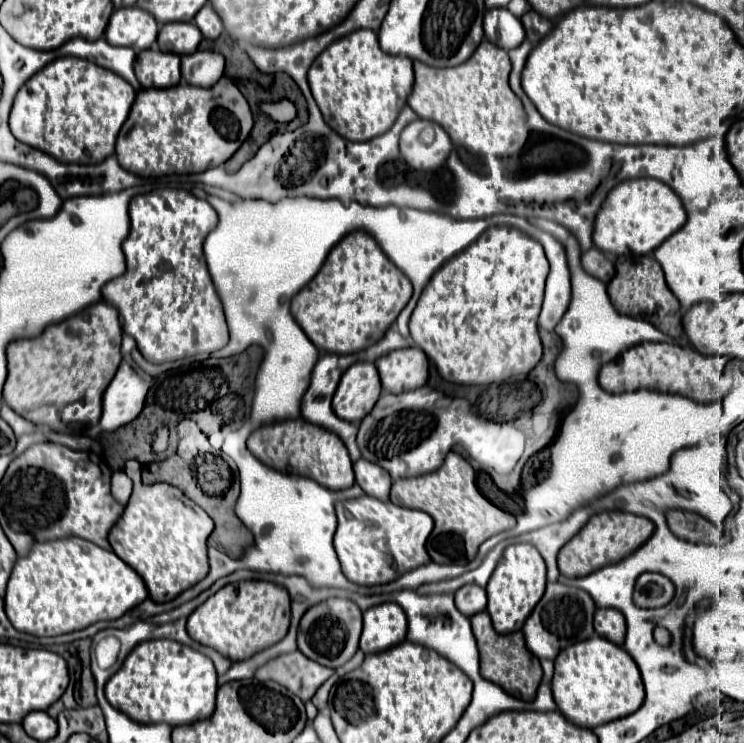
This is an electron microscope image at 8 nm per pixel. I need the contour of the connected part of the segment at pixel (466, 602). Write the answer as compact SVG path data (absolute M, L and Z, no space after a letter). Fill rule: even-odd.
M467 584L455 592L455 604L461 614L473 616L473 614L485 610L487 592L485 592L485 588L481 588L477 584Z

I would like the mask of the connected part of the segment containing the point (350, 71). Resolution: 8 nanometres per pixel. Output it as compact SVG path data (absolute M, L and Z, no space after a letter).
M361 28L335 40L329 48L325 48L315 58L315 62L309 68L309 86L327 124L343 138L349 138L351 142L359 142L359 140L363 142L363 140L381 136L393 126L399 110L405 106L407 96L413 88L413 62L407 56L385 54L379 48L377 34L369 28Z

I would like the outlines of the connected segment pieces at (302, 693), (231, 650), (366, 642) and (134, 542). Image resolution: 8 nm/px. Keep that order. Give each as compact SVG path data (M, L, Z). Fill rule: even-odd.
M295 650L289 654L281 654L269 660L267 664L263 664L255 672L255 678L265 682L275 680L281 686L287 686L287 690L291 690L303 702L307 702L313 698L319 686L333 676L333 672L335 670L327 666L319 666L317 662L311 662L309 658L299 654L299 650Z
M243 580L227 584L209 596L187 618L187 632L195 642L211 646L235 662L251 658L255 652L277 644L287 634L289 620L289 592L283 586L265 580Z
M387 602L371 606L369 610L363 612L361 650L365 654L397 646L399 642L405 640L405 634L407 634L407 618L399 604Z
M129 460L125 466L125 474L133 480L133 494L125 506L123 516L109 532L109 544L113 552L143 578L153 602L169 602L207 576L207 536L213 532L213 520L199 506L195 506L179 488L171 484L143 486L139 478L141 470L138 467L141 464L136 460Z

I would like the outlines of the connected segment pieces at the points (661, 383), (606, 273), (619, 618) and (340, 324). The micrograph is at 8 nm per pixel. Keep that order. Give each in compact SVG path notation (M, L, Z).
M643 342L625 350L613 362L601 366L599 384L605 392L633 392L641 388L681 394L695 402L713 402L715 380L721 376L727 364L727 356L703 356L693 348L681 348L663 342Z
M591 248L591 250L583 252L581 264L583 264L583 268L585 268L591 276L599 278L599 280L605 282L605 284L615 276L615 266L613 266L613 264L605 258L605 254L599 252L597 248Z
M599 608L595 610L595 630L599 636L621 646L625 640L625 616L615 608Z
M355 230L347 234L329 252L319 274L291 300L291 314L319 350L331 354L353 354L383 338L385 330L397 320L399 312L409 302L411 294L413 286L409 278L397 266L393 266L393 262L385 256L379 244L365 230Z

